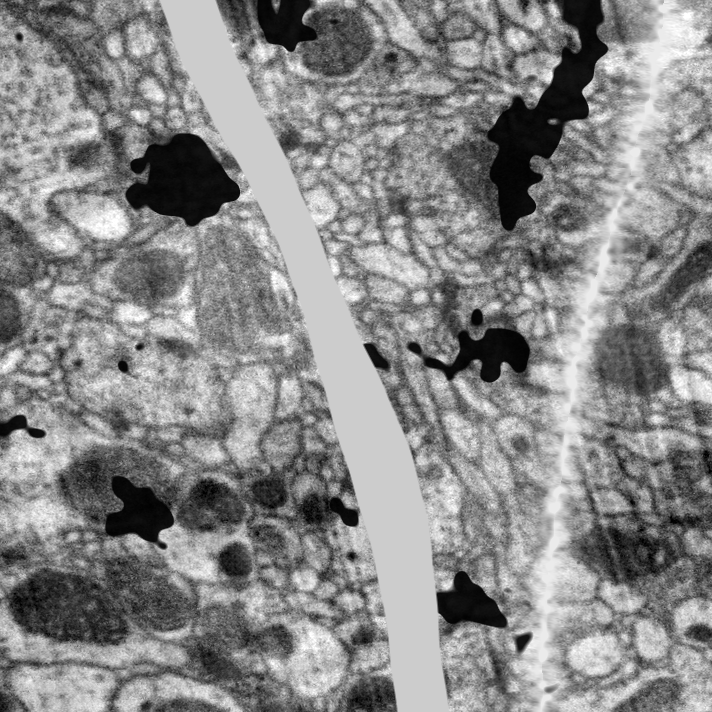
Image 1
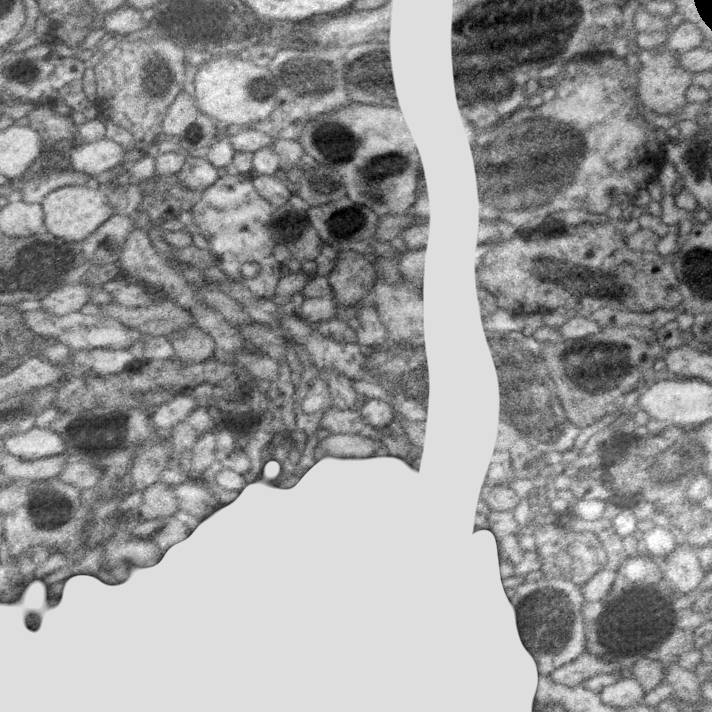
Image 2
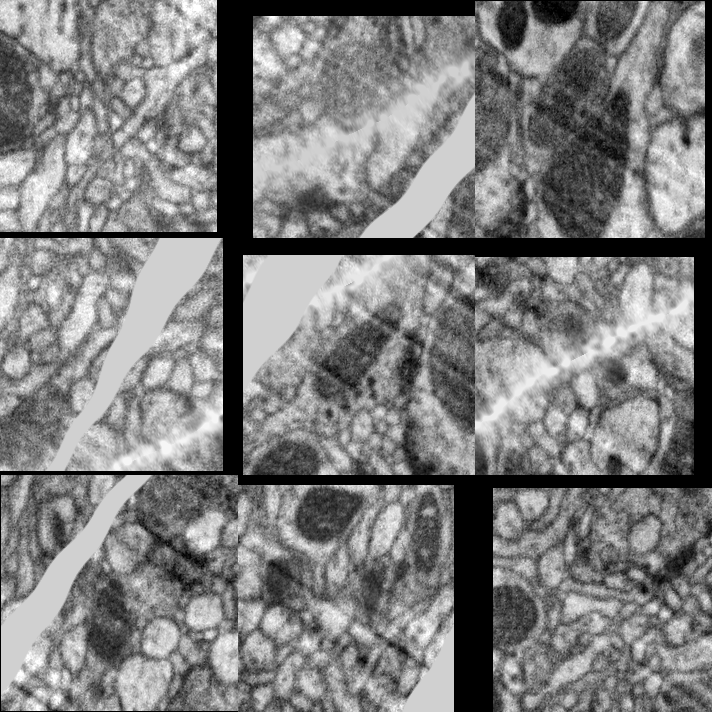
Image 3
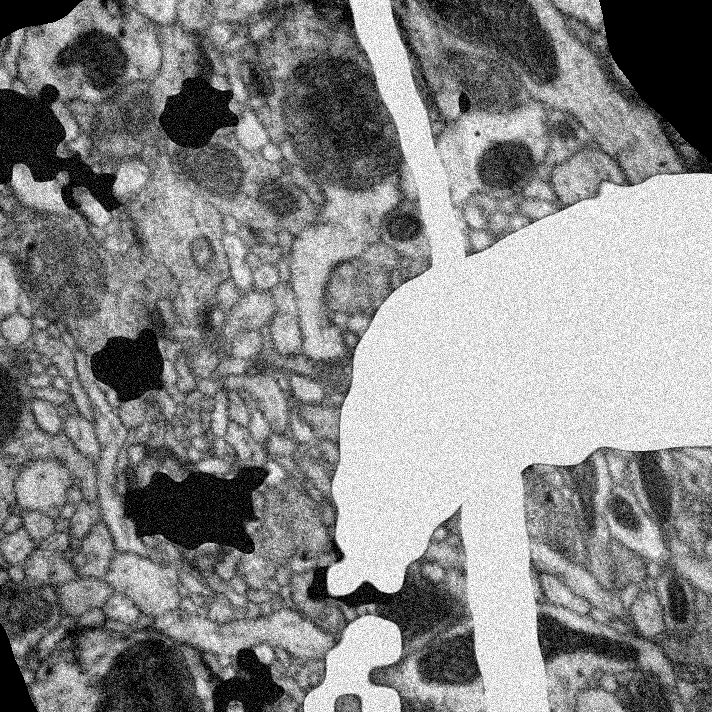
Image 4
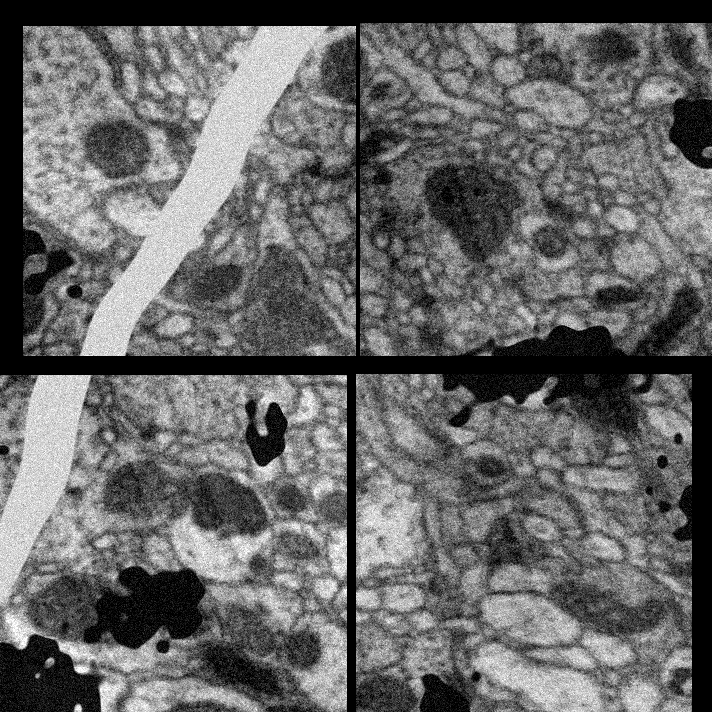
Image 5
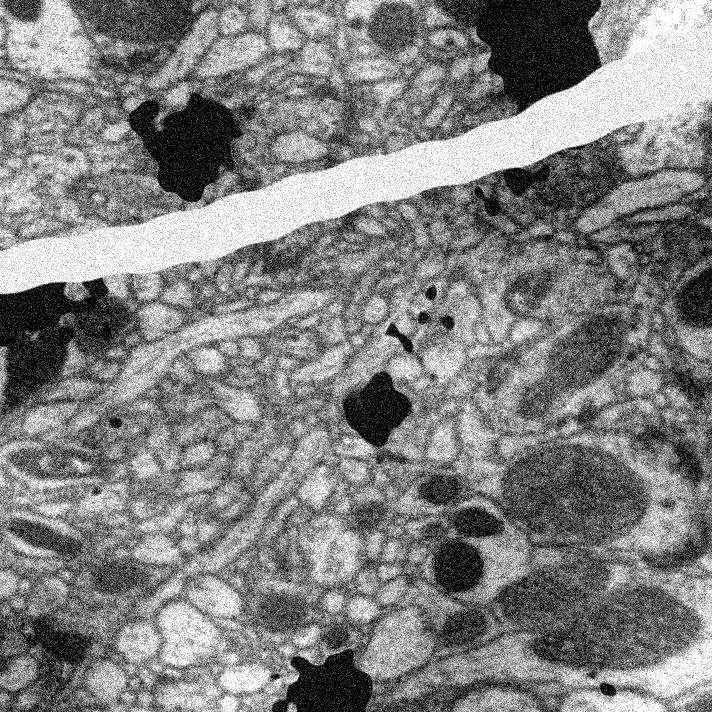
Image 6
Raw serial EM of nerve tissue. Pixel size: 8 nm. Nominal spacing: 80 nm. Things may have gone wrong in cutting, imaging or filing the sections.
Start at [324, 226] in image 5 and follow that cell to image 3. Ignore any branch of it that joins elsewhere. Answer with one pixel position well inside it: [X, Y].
[676, 629]

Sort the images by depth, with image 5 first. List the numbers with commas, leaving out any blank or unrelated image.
5, 1, 2, 3, 6, 4

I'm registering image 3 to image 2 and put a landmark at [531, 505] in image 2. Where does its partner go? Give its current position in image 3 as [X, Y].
[617, 648]

